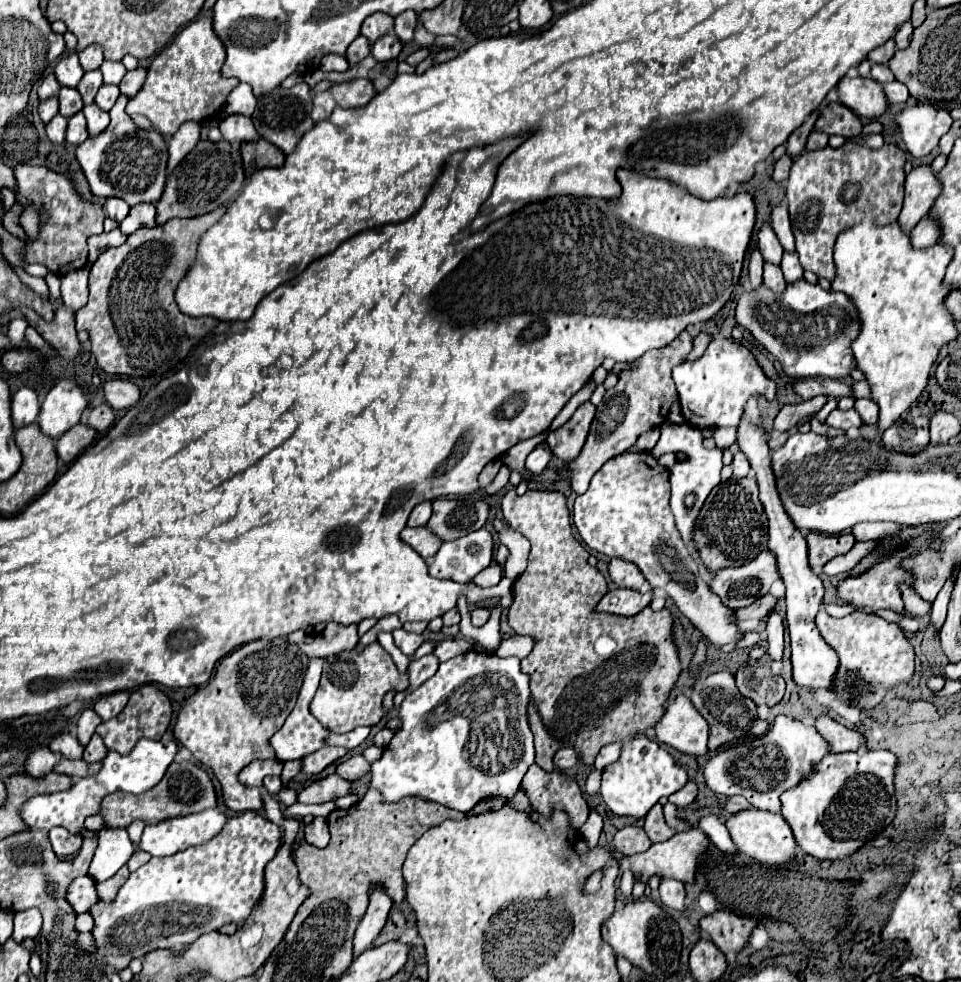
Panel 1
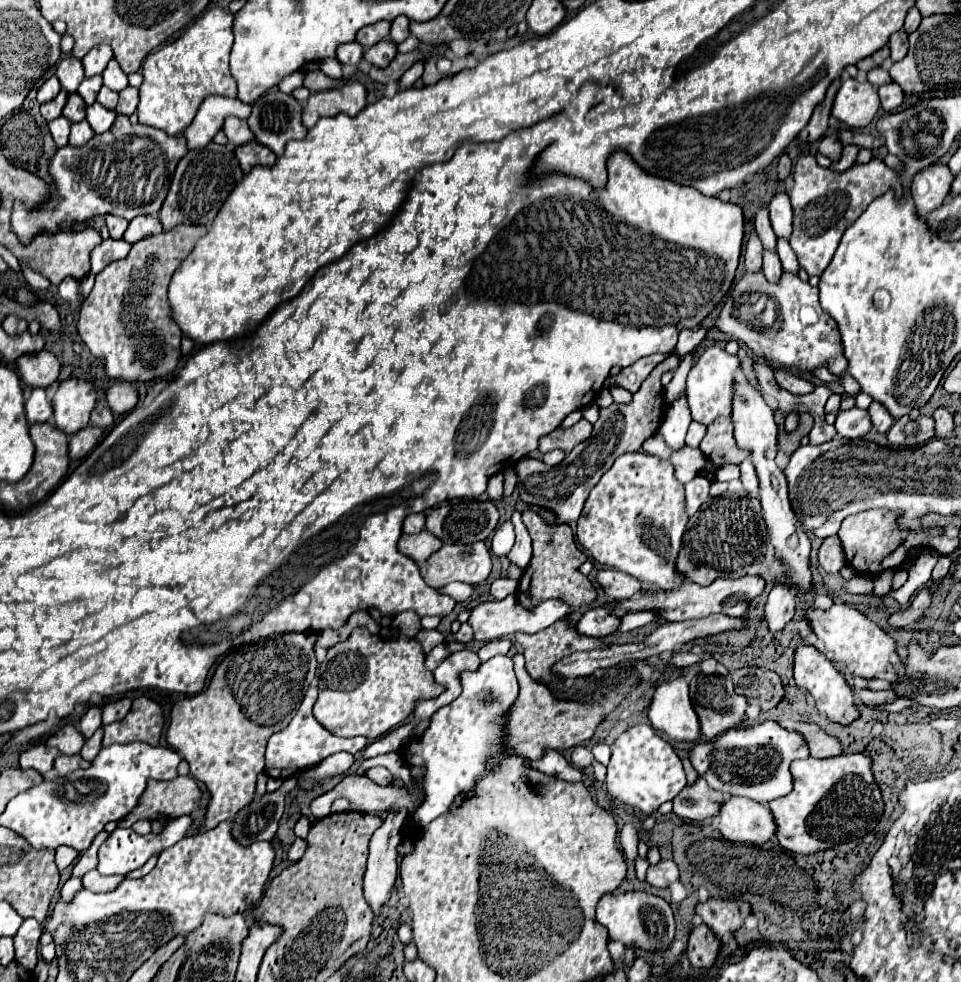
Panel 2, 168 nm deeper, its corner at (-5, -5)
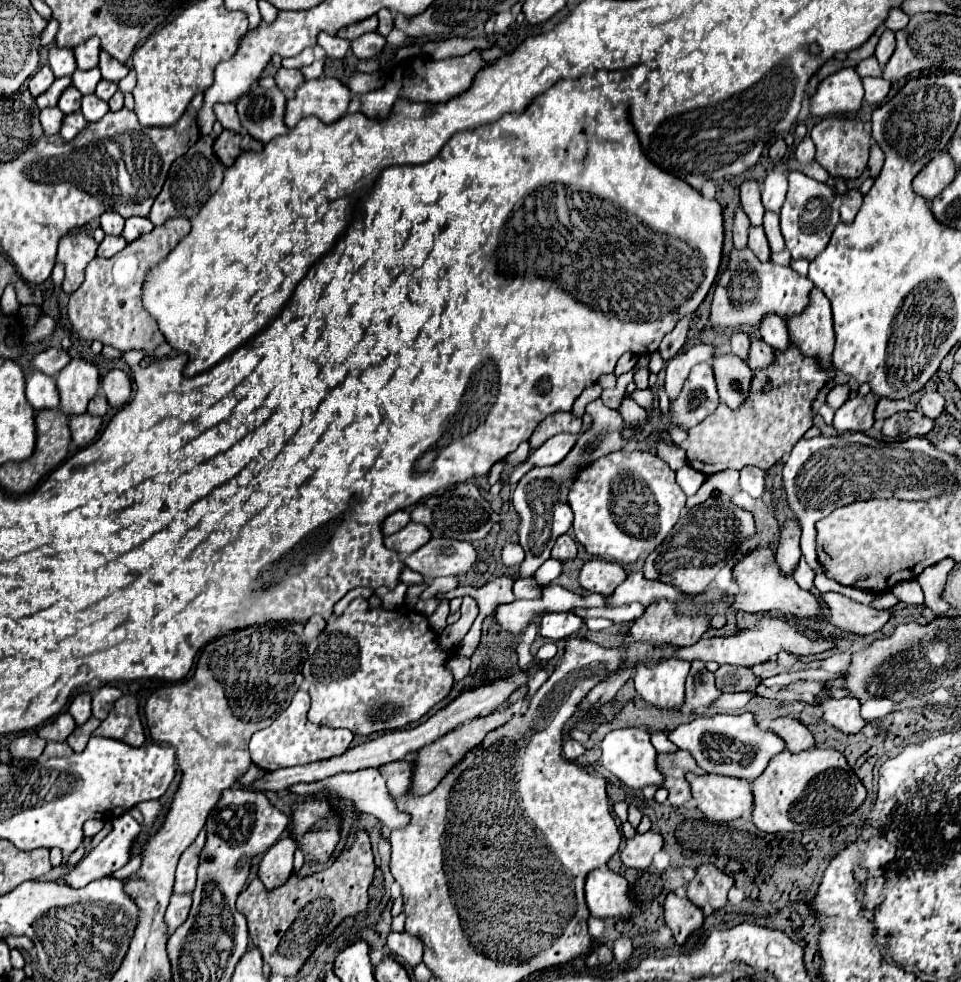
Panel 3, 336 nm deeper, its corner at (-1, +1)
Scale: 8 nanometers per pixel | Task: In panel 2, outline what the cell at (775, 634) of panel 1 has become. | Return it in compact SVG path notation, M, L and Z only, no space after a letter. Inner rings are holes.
M778 585L770 591L766 603L766 623L772 633L782 633L782 629L794 617L794 593L788 585Z

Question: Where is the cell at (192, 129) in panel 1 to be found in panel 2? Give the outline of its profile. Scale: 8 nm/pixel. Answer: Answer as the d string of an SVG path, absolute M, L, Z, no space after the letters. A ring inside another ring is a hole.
M208 97L208 99L204 99L194 121L184 129L188 151L206 147L214 139L214 135L222 129L222 123L226 117L234 115L240 119L248 119L250 111L252 111L252 107L242 103L236 97L234 99L230 99L230 97Z

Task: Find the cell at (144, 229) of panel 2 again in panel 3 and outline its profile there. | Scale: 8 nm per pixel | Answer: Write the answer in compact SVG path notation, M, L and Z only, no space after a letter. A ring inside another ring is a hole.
M130 217L130 219L126 221L126 227L124 227L124 231L122 231L122 237L124 237L128 243L132 243L132 241L136 241L140 235L150 233L152 229L154 229L154 225L152 225L146 217Z

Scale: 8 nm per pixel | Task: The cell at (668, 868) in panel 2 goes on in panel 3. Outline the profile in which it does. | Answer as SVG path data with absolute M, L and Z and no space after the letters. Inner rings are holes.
M656 831L638 833L626 839L624 849L620 851L620 861L632 869L646 869L652 863L652 855L662 849L662 837Z

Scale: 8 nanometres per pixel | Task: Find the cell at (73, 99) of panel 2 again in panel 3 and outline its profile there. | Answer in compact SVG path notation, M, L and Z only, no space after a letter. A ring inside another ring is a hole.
M68 87L64 93L62 93L62 97L60 97L60 101L58 101L58 107L62 109L62 113L74 113L74 111L80 111L80 99L82 99L82 95L80 95L80 91L76 89L76 87Z

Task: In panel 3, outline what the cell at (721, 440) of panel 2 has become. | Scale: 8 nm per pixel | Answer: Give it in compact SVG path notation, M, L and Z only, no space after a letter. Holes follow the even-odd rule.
M792 343L786 351L774 351L774 365L754 371L750 397L746 397L744 407L730 409L720 403L706 421L690 429L688 437L678 443L678 447L686 451L686 463L704 475L714 475L726 469L740 471L746 465L768 471L790 453L794 443L814 425L812 403L820 389L834 381L834 377L836 369L832 365L824 369L818 359L802 355Z

